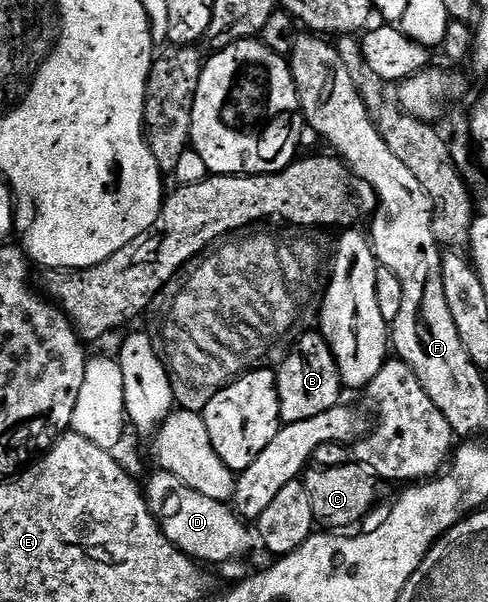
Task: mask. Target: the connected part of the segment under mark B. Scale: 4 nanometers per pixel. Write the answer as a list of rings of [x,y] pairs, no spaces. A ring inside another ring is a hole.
[[[317,330],[308,331],[298,339],[287,360],[276,367],[276,374],[283,424],[308,421],[308,417],[328,413],[328,409],[339,406],[341,399],[338,398],[344,394],[336,357],[328,341]]]

